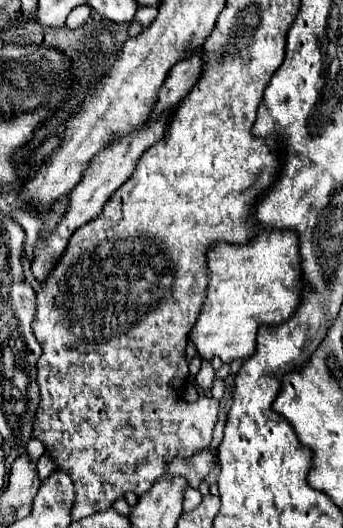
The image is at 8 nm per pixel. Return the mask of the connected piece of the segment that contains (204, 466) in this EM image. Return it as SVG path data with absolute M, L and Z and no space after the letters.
M204 448L190 458L172 460L168 464L166 476L184 476L192 488L198 488L200 482L206 478L206 474L214 468L216 462L218 462L218 454L210 448Z

